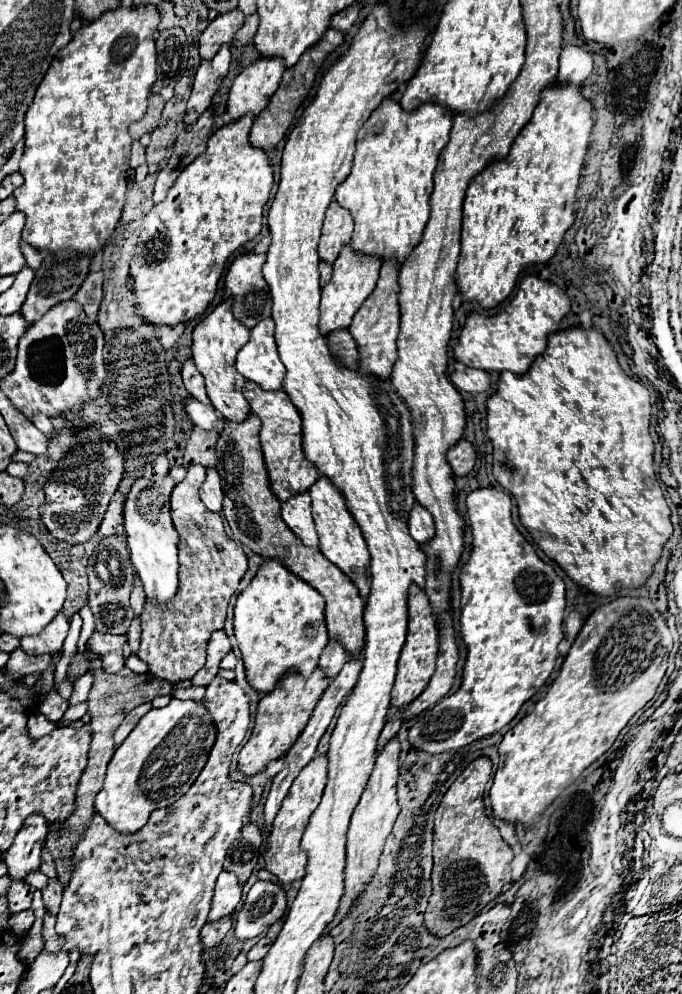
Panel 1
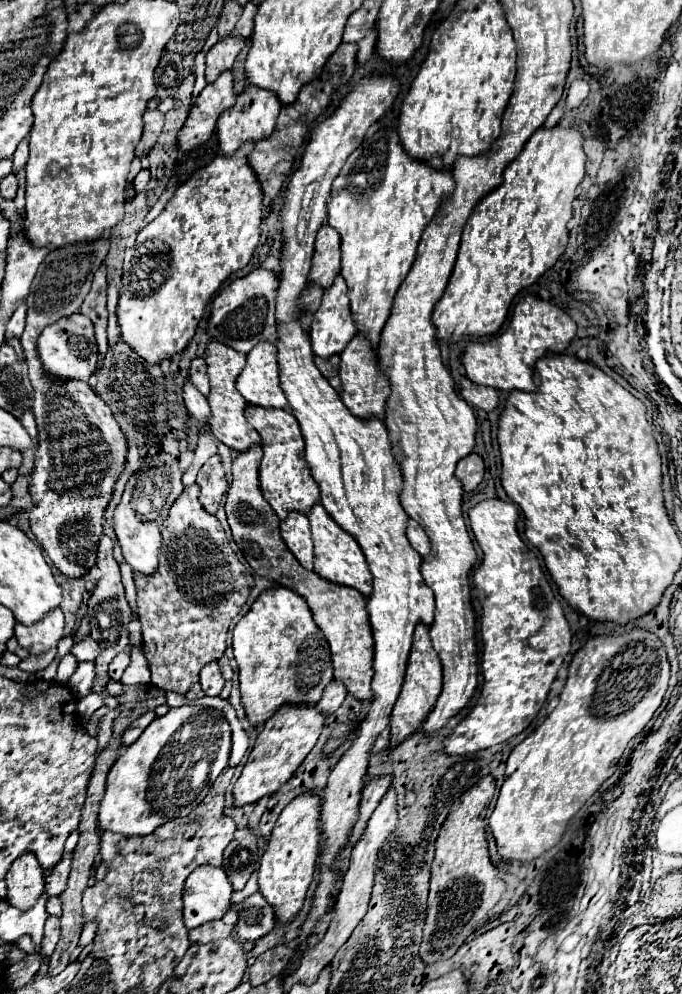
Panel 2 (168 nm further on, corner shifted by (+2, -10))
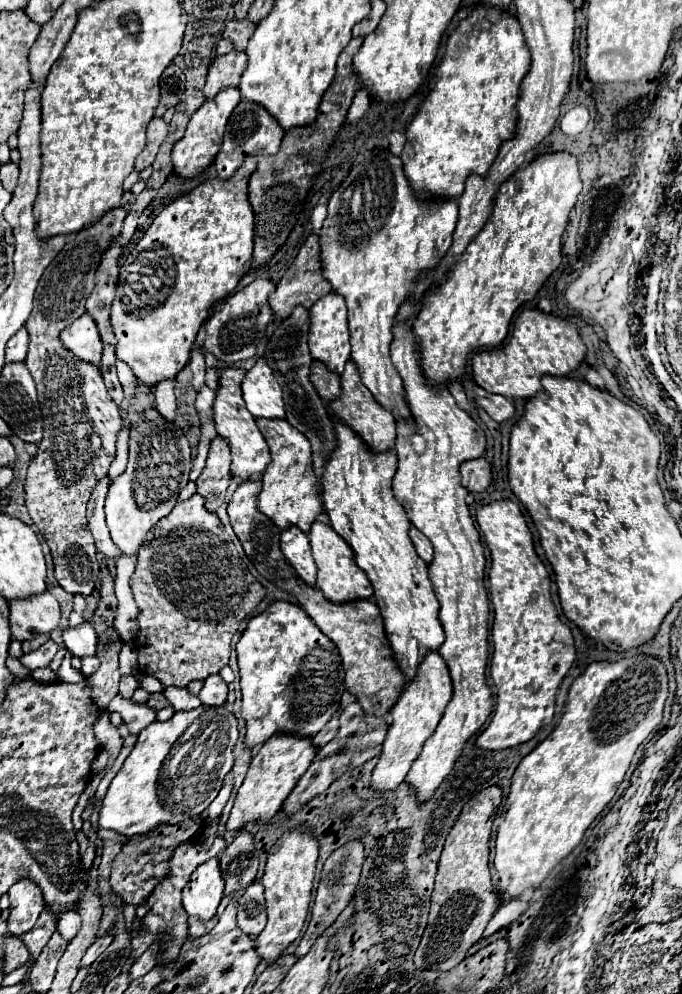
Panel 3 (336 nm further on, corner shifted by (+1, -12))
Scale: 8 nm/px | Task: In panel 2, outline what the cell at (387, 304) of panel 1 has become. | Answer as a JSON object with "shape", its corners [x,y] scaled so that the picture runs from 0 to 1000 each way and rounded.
{"shape":[[[521,338],[518,344],[509,346],[509,350],[500,356],[500,386],[503,386],[503,394],[500,394],[500,404],[512,410],[515,416],[521,416],[521,421],[565,421],[565,406],[567,400],[573,398],[573,390],[570,390],[570,382],[556,374],[556,364],[550,358],[550,352],[544,350],[544,346],[532,340],[532,338]]]}

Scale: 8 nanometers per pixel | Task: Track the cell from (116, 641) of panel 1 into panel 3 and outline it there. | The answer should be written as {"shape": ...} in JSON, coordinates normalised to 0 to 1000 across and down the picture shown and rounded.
{"shape":[[[123,626],[111,632],[100,632],[94,636],[94,648],[97,652],[106,656],[106,660],[114,662],[126,662],[126,660],[138,660],[141,658],[141,636],[138,630],[132,626]]]}

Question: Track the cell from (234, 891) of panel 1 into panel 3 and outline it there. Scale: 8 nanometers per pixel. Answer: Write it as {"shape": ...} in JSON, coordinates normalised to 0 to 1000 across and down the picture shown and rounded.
{"shape":[[[308,863],[293,869],[276,889],[267,895],[267,911],[276,922],[287,922],[290,926],[308,926],[317,922],[317,913],[328,901],[328,883],[323,879],[320,863]]]}

